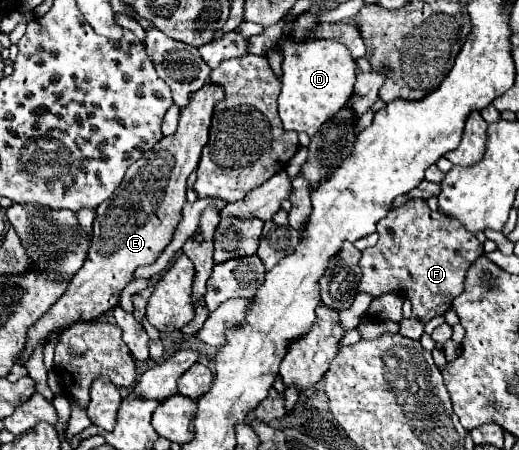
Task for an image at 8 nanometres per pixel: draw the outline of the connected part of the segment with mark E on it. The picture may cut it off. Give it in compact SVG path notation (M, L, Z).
M206 83L202 89L194 91L188 99L188 105L180 113L180 123L178 123L176 133L170 135L170 137L162 137L162 141L158 141L158 145L154 145L154 149L150 153L146 153L146 157L138 159L126 171L126 177L124 177L122 185L118 185L118 189L114 191L114 197L102 201L96 207L94 237L92 237L92 243L90 243L88 257L86 257L84 265L80 267L80 271L72 277L66 293L30 327L26 353L18 359L18 363L24 363L28 359L28 355L32 353L32 347L40 339L46 341L52 331L66 329L76 321L98 319L104 311L116 307L118 301L114 299L114 295L120 293L132 281L134 269L140 267L140 265L150 265L164 251L164 247L170 243L178 223L182 221L182 207L186 203L186 179L198 167L202 147L208 141L208 129L210 129L210 121L212 121L212 115L214 115L214 107L216 107L216 103L222 101L222 97L224 97L222 85L214 85L214 83Z

